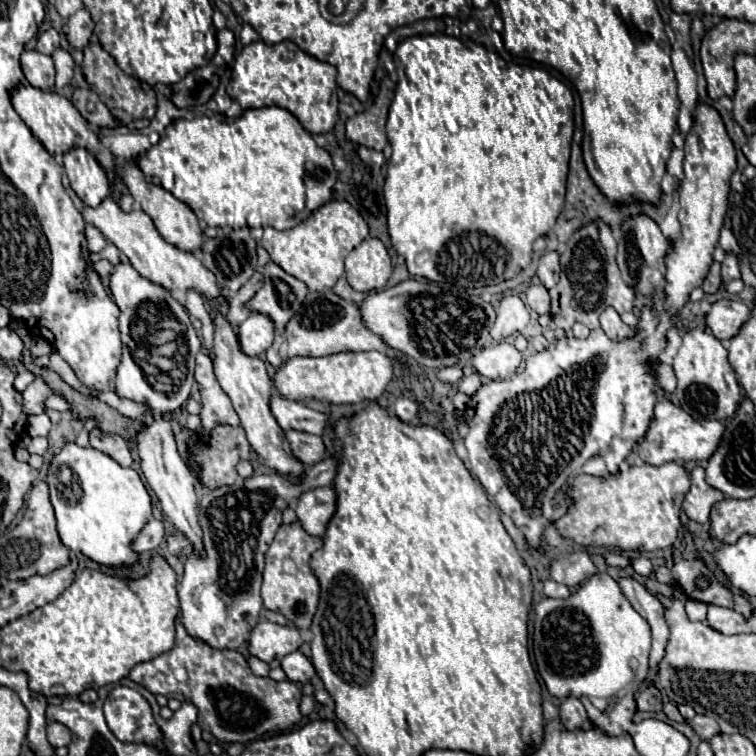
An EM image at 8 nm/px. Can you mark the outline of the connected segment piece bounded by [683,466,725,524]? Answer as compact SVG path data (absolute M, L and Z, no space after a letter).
M695 466L689 476L691 476L691 488L689 488L689 492L685 494L683 512L685 512L691 520L701 522L701 524L707 524L707 522L709 522L711 506L713 506L715 502L723 500L725 494L705 482L705 470L703 470L703 466Z

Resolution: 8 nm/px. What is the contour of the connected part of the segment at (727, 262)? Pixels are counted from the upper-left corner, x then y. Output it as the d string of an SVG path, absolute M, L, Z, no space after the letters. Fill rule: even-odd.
M727 254L727 258L723 260L723 270L721 270L721 280L723 284L731 282L731 280L739 280L741 272L739 272L739 264L737 258L733 254Z

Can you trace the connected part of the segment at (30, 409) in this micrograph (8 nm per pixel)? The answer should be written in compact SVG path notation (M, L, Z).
M35 378L31 382L31 386L27 386L25 392L23 392L23 412L27 416L41 414L43 408L45 408L43 402L49 394L53 394L53 390L43 382L43 378Z

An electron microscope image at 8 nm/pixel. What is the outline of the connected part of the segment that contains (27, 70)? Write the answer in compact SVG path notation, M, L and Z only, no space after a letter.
M25 50L21 54L21 68L31 86L39 90L51 90L55 84L55 66L51 56L37 50Z

